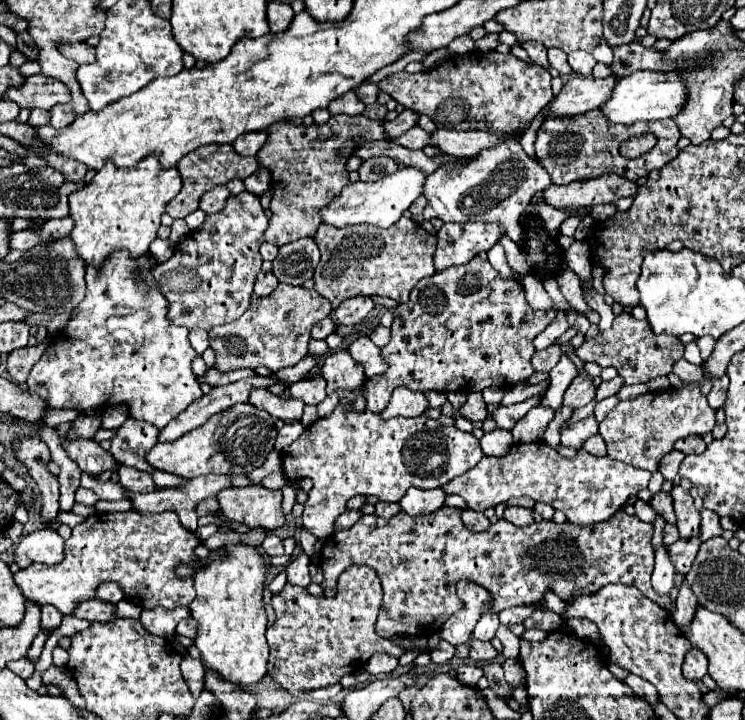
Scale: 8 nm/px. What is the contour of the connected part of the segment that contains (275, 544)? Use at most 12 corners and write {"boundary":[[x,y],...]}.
{"boundary":[[268,534],[262,548],[268,556],[284,554],[282,540]]}

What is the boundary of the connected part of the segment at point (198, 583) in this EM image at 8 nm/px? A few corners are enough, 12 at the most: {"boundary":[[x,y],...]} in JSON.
{"boundary":[[252,546],[194,576],[204,668],[264,678],[266,564]]}

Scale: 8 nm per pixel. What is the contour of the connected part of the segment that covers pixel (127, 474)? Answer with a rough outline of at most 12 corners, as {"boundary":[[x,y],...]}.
{"boundary":[[120,466],[122,486],[130,492],[156,488],[150,474]]}

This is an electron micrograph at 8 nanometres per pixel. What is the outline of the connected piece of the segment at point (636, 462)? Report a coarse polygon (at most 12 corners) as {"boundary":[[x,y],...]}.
{"boundary":[[698,388],[646,392],[602,420],[608,456],[658,470],[714,428]]}

